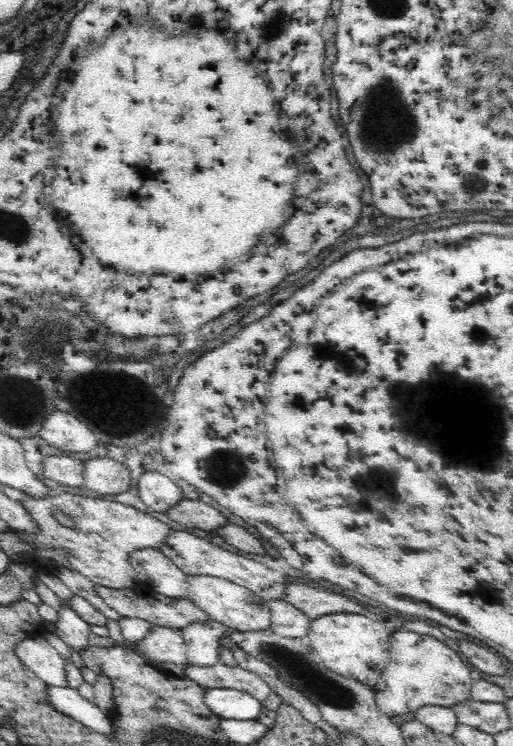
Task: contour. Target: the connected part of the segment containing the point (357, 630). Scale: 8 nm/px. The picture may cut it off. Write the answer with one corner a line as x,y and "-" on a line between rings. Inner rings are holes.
337,612
310,621
306,640
323,665
344,678
373,688
389,663
389,638
384,626
367,614

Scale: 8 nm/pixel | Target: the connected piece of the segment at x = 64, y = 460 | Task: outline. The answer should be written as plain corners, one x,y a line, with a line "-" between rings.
46,456
42,458
42,478
49,478
64,486
82,486
83,462
68,456

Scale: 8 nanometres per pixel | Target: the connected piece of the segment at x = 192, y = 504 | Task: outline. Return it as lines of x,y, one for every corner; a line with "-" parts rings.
183,498
178,504
164,510
169,518
189,528
217,530
228,521
220,511
204,501

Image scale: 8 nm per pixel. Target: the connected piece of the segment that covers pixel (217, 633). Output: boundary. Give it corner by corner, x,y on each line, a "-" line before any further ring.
216,621
211,624
191,624
181,629
186,647
186,665
212,666
219,661
219,648
226,643
224,630

